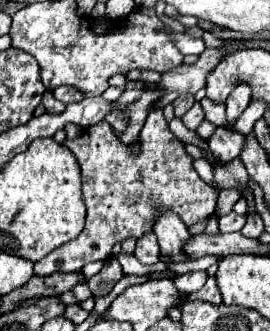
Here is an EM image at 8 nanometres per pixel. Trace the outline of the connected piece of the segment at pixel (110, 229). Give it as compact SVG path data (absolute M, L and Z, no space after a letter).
M161 108L151 110L145 120L139 156L127 154L129 146L119 142L107 122L85 128L79 138L67 138L63 144L75 154L83 172L83 202L87 206L87 222L75 240L55 248L55 252L35 262L35 276L79 272L89 262L111 258L115 242L129 236L139 238L151 232L161 206L173 210L187 226L205 220L215 212L217 192L199 178L193 168L193 158L185 154L183 144L169 130Z

